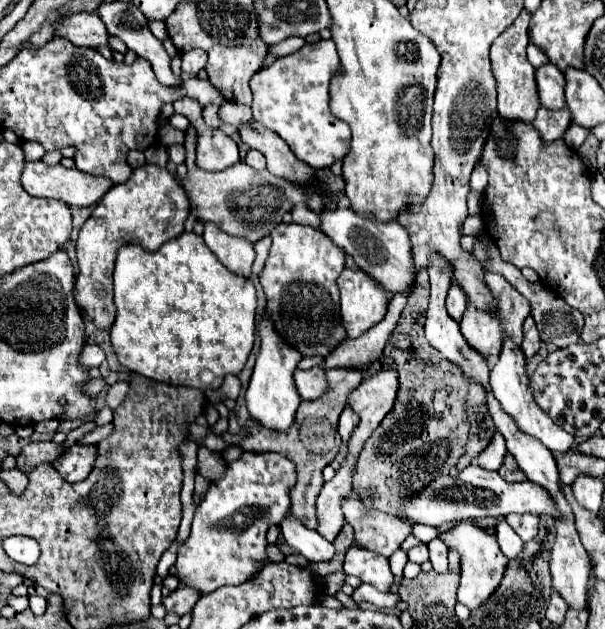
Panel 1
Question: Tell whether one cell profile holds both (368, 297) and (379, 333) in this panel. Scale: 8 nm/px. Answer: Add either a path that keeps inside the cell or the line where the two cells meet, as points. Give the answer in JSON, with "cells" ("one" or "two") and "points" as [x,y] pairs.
{"cells":"two","points":[[347,338],[358,338],[358,336],[364,334],[374,324],[378,324],[386,315],[393,295]]}

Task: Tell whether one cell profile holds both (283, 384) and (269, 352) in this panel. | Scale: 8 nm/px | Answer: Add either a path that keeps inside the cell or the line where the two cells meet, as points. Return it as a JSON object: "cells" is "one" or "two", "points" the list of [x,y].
{"cells":"one","points":[[274,368]]}

